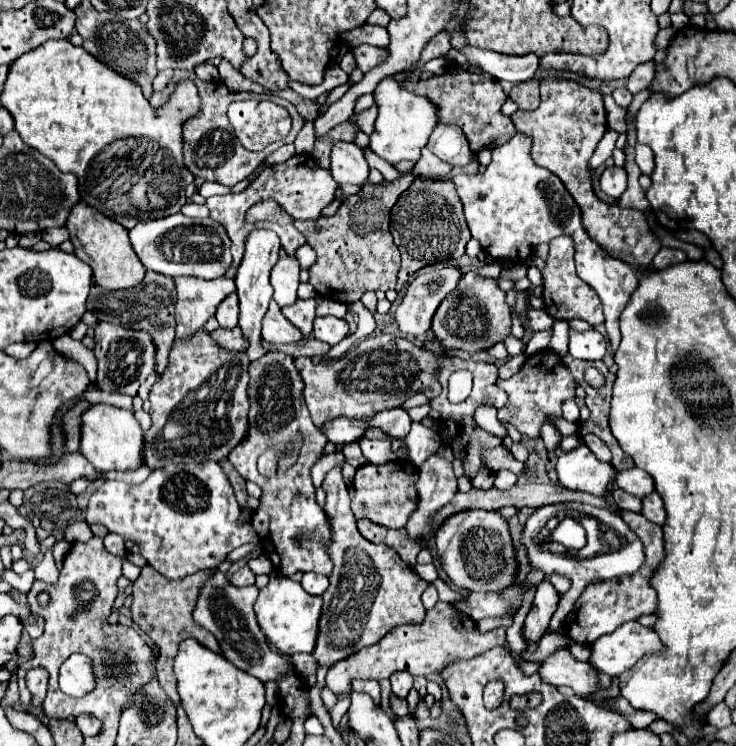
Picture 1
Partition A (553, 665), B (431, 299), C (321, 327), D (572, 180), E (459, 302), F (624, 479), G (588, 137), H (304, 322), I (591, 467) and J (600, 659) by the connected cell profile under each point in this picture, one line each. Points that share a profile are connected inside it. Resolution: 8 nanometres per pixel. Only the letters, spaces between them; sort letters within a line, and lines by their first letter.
A
B
C
D G
E
F
H
I
J

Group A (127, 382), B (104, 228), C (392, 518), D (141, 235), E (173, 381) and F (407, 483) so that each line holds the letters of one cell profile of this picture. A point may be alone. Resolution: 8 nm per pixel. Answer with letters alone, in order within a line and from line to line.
A
B
C F
D
E

